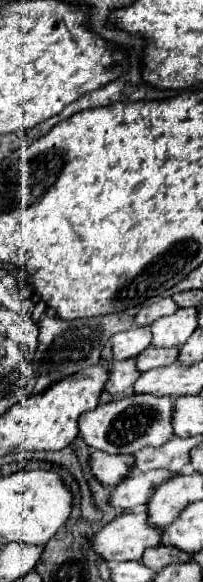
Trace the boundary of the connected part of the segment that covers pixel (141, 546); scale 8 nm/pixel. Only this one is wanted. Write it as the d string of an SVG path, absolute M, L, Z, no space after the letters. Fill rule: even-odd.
M124 512L122 516L114 518L110 524L106 524L96 536L94 536L94 550L104 556L106 560L118 560L118 562L124 562L124 560L142 560L142 554L146 548L150 546L158 546L160 540L162 540L162 530L152 526L148 522L148 514L146 512Z

